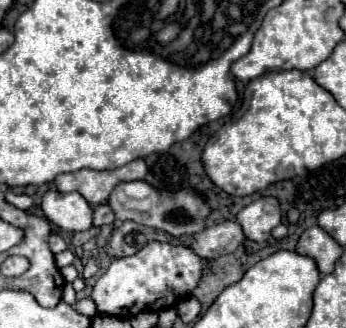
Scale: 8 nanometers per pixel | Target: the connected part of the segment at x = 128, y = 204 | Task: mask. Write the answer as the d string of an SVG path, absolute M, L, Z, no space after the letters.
M130 181L130 183L118 183L108 199L108 205L114 209L116 217L120 221L136 221L146 227L154 227L160 231L166 231L174 237L182 235L194 235L206 229L206 219L210 215L210 205L206 197L198 195L192 189L182 189L182 191L166 191L166 189L154 189L146 181Z

